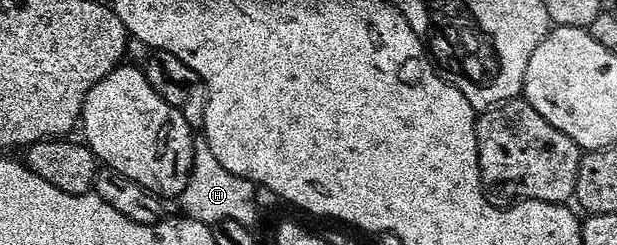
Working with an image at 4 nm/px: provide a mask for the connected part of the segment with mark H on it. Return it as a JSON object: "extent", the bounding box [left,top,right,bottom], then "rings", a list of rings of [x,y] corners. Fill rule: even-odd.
{"extent":[178,134,260,226],"rings":[[[197,134],[193,143],[193,166],[190,168],[188,183],[178,196],[181,212],[197,221],[213,225],[222,220],[234,220],[246,226],[253,226],[257,215],[260,215],[255,203],[255,182],[233,175],[225,170],[208,146],[205,134]]]}

